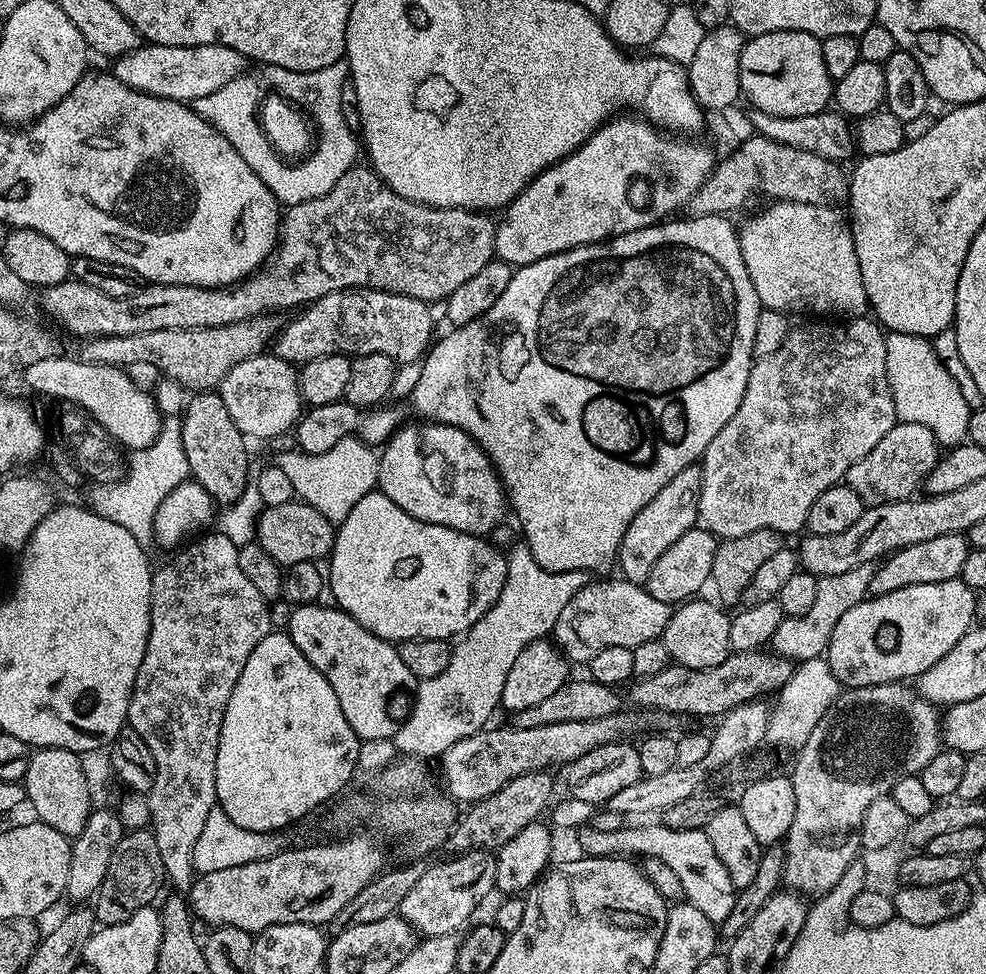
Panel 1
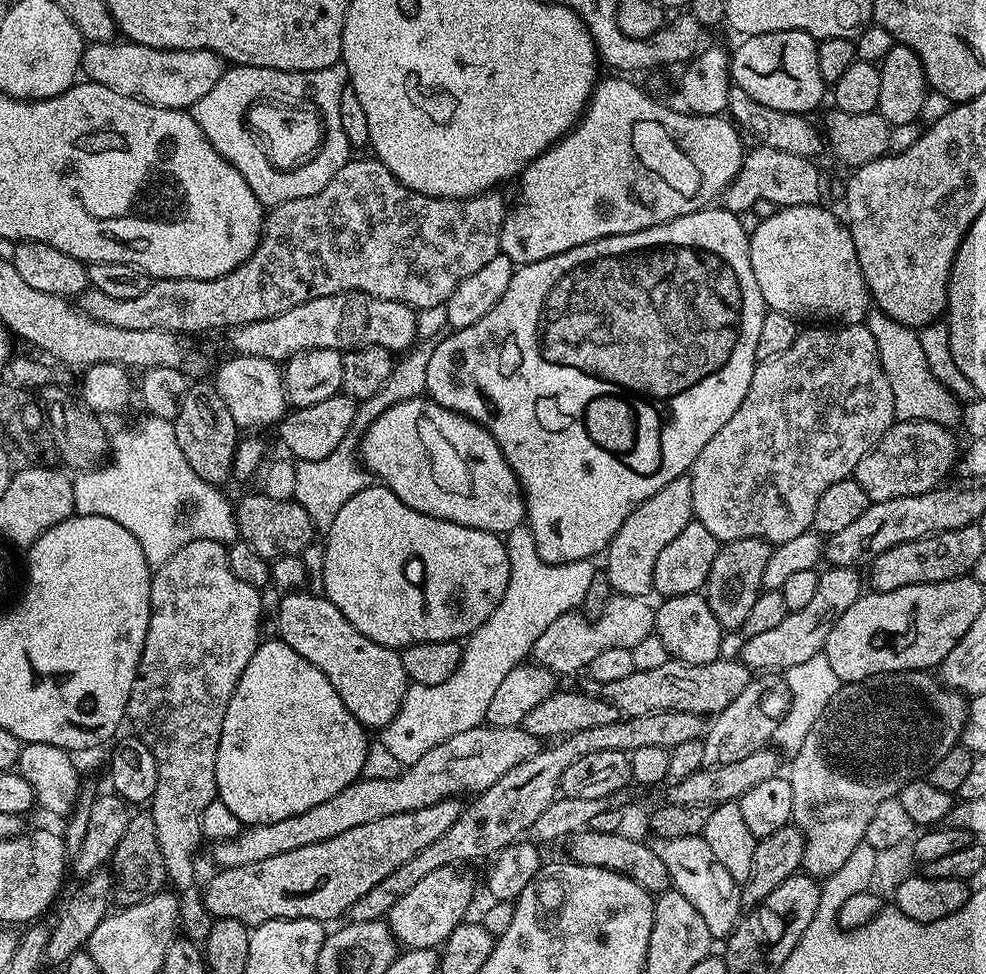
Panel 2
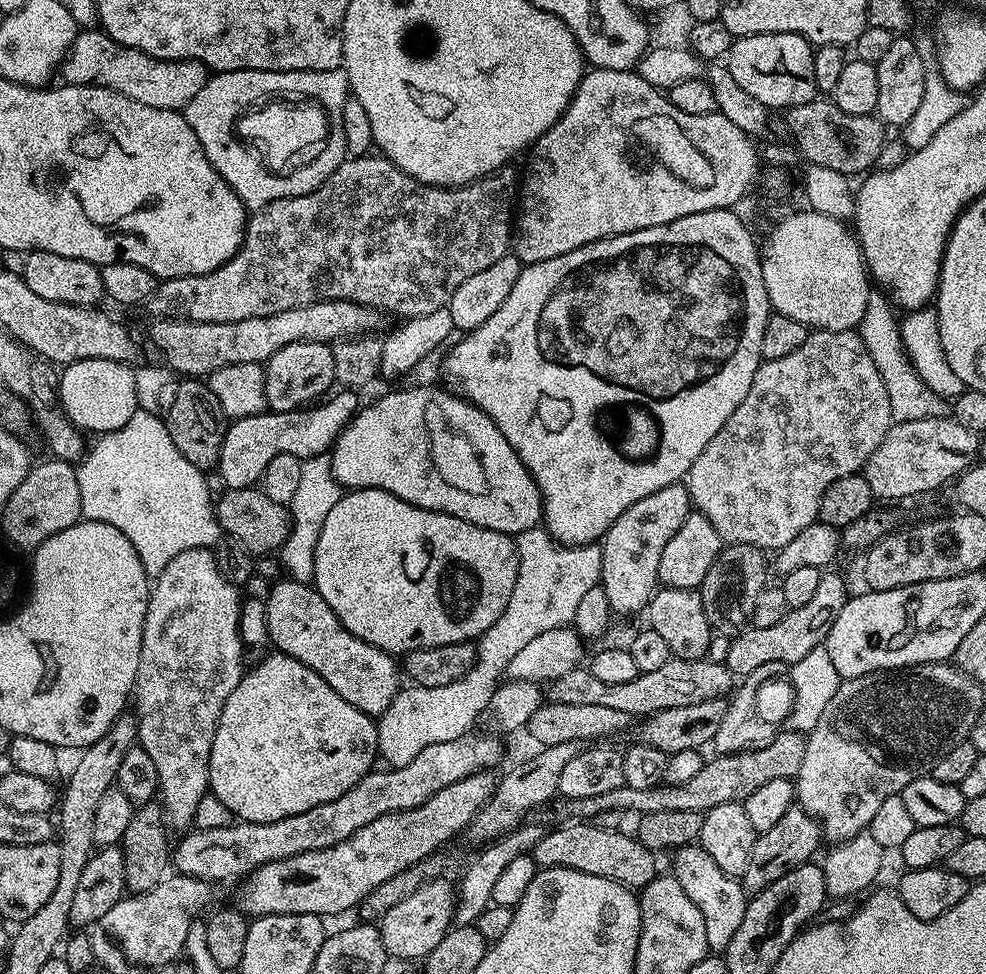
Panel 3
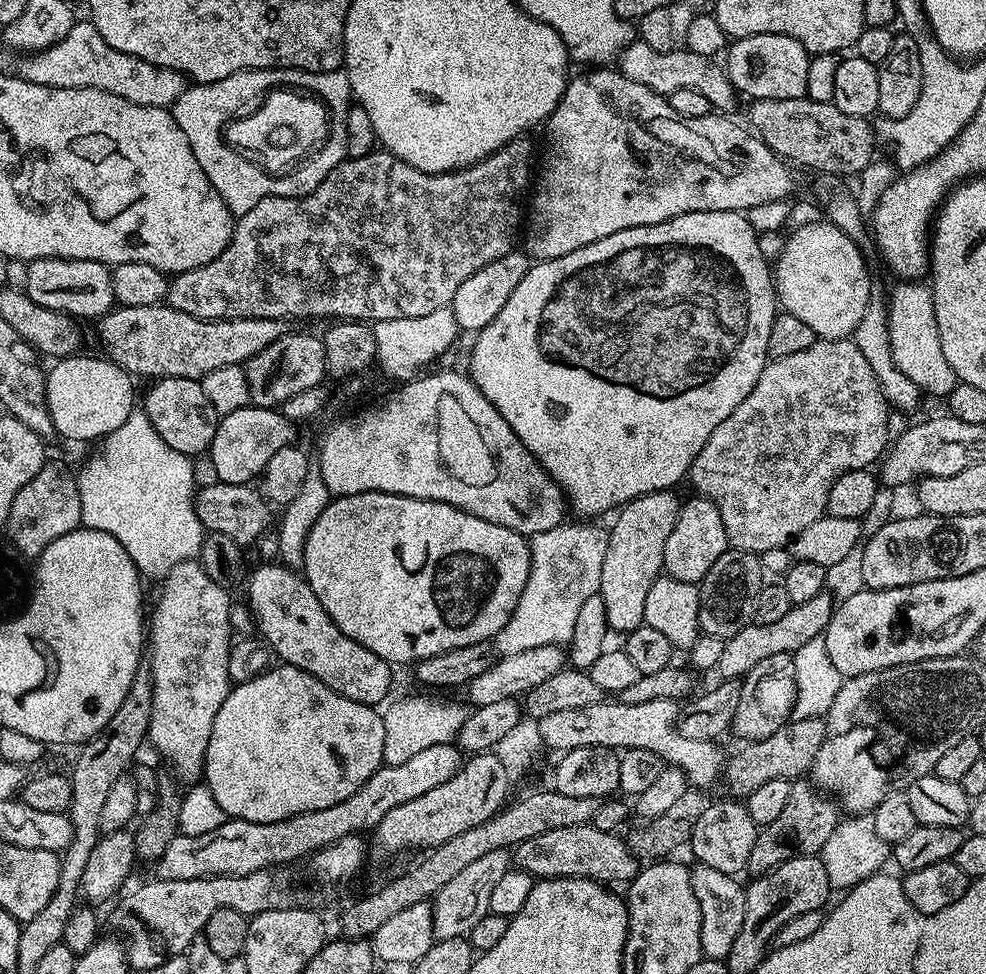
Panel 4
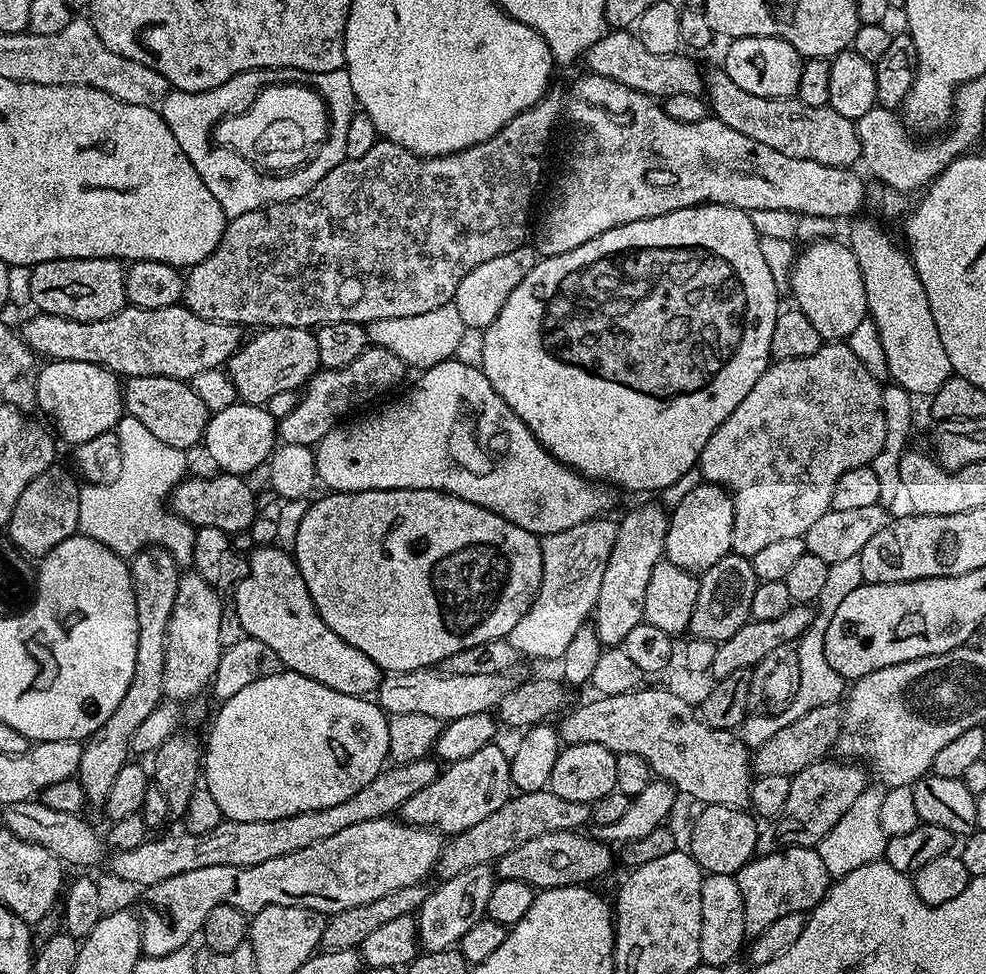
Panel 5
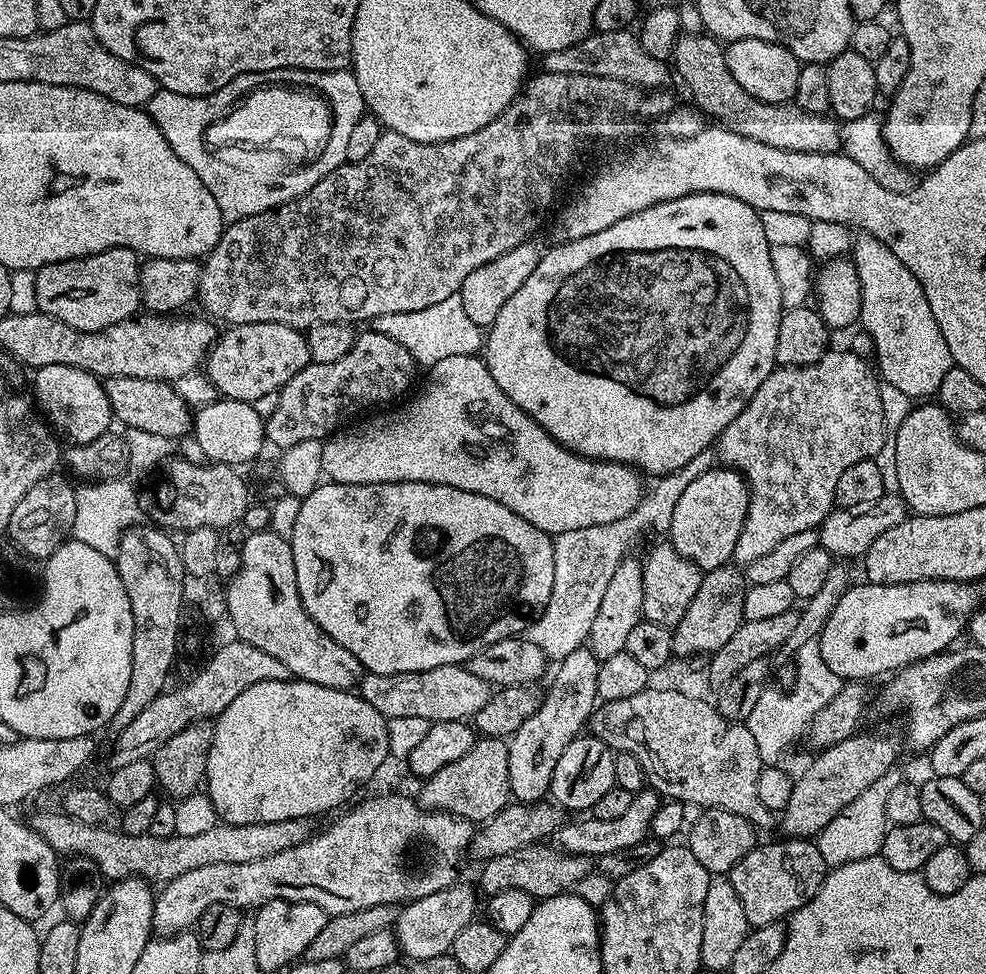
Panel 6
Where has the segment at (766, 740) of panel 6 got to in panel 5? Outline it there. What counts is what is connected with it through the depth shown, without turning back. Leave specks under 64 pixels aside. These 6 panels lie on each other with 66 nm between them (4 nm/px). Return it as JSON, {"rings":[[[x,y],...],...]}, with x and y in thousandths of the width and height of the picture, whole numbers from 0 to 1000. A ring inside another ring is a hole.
{"rings":[[[836,634],[831,637],[831,639],[825,637],[824,642],[811,654],[808,663],[811,701],[807,705],[806,714],[803,715],[801,722],[794,728],[796,731],[791,736],[761,733],[756,737],[748,755],[759,765],[760,769],[765,770],[769,766],[773,766],[773,762],[777,762],[790,747],[804,743],[809,737],[813,737],[813,733],[826,729],[826,725],[834,725],[835,723],[851,720],[857,714],[858,699],[856,695],[848,691],[846,684],[842,684],[842,680],[838,676],[836,656],[838,655],[839,646]]]}

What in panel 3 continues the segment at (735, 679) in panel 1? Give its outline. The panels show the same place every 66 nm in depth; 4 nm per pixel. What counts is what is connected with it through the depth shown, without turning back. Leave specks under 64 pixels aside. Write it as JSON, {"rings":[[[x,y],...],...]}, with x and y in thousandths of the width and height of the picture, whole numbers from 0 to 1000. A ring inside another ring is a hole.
{"rings":[[[685,676],[668,686],[648,690],[639,700],[622,704],[602,696],[594,684],[577,688],[570,696],[559,699],[554,715],[559,722],[575,721],[578,725],[616,725],[628,729],[639,737],[661,735],[667,729],[680,729],[684,725],[704,725],[704,721],[716,721],[737,716],[744,706],[744,695],[735,682],[725,682],[718,677],[687,678]]]}

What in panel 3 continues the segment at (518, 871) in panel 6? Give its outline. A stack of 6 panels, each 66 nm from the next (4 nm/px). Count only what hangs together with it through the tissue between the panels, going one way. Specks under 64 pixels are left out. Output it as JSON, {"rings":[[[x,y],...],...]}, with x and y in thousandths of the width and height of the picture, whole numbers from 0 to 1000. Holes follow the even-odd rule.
{"rings":[[[576,844],[573,850],[556,852],[538,878],[548,891],[586,893],[590,897],[602,897],[606,901],[619,901],[623,906],[634,908],[636,912],[642,914],[653,912],[667,898],[664,883],[666,880],[661,873],[646,862],[644,857],[638,856],[636,858],[633,852],[606,852],[606,848],[602,848],[599,844]]]}

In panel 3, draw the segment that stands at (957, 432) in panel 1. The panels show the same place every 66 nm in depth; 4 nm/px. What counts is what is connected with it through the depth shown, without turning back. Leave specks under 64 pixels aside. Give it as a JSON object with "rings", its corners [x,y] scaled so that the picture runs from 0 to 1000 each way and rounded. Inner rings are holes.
{"rings":[[[881,299],[880,309],[878,310],[878,322],[874,322],[874,331],[870,340],[874,351],[878,351],[878,359],[882,359],[882,369],[886,371],[886,377],[890,379],[895,393],[899,396],[899,406],[903,408],[903,425],[906,432],[927,433],[935,429],[947,429],[948,427],[958,426],[959,412],[957,408],[947,405],[947,400],[943,400],[943,396],[939,396],[939,392],[935,392],[935,388],[931,386],[927,376],[921,370],[917,352],[913,346],[913,335],[910,325],[905,325],[904,319],[906,320],[906,317],[903,315],[903,309],[896,299]]]}

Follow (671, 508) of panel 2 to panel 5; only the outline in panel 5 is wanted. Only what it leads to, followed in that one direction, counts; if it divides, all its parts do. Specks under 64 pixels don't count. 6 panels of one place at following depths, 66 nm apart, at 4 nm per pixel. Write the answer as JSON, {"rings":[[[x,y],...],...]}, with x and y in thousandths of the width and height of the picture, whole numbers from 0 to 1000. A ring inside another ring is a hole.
{"rings":[[[668,516],[665,517],[649,517],[633,531],[628,531],[623,565],[619,565],[619,577],[615,577],[611,603],[606,606],[604,622],[598,633],[610,662],[632,662],[635,651],[652,638],[655,602],[659,598],[659,589],[663,589],[663,581],[673,574],[677,543],[678,527]]]}

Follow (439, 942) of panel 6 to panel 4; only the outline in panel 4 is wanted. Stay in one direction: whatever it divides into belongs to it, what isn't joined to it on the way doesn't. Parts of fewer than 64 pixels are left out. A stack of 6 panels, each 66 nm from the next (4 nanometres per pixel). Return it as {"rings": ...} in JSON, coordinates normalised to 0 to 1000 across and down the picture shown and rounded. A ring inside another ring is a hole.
{"rings":[[[514,871],[501,873],[477,885],[456,906],[448,910],[438,923],[438,955],[445,965],[472,962],[486,944],[496,939],[497,921],[502,909],[519,890],[519,877]]]}

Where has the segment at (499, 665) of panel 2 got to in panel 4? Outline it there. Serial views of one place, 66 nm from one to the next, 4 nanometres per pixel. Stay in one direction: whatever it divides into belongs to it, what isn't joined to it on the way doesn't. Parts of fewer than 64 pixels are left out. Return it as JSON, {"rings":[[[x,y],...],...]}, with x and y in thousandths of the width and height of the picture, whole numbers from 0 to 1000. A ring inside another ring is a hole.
{"rings":[[[573,536],[571,538],[567,538],[565,542],[562,544],[550,544],[550,548],[542,548],[537,554],[535,554],[535,564],[538,565],[538,569],[540,572],[538,573],[538,593],[533,593],[533,602],[529,606],[529,614],[525,614],[525,622],[521,622],[521,630],[517,634],[517,639],[513,639],[513,643],[509,643],[509,647],[505,647],[505,651],[501,655],[501,664],[504,668],[504,670],[510,671],[512,674],[516,674],[517,671],[525,671],[529,667],[542,667],[542,663],[554,663],[555,661],[566,661],[569,663],[575,662],[576,656],[578,655],[578,651],[582,651],[582,639],[584,637],[584,633],[586,631],[586,626],[590,622],[590,618],[594,618],[594,614],[598,614],[599,612],[605,611],[609,607],[609,594],[611,593],[611,576],[615,574],[615,561],[617,560],[617,542],[611,540],[611,542],[608,542],[608,537],[604,536],[584,536],[588,538],[579,538],[579,536]],[[410,715],[407,719],[400,719],[387,731],[391,745],[391,763],[387,766],[387,774],[389,784],[396,786],[408,786],[408,782],[413,782],[415,778],[420,778],[420,774],[436,766],[459,763],[476,733],[476,728],[470,722],[449,723],[434,715]]]}

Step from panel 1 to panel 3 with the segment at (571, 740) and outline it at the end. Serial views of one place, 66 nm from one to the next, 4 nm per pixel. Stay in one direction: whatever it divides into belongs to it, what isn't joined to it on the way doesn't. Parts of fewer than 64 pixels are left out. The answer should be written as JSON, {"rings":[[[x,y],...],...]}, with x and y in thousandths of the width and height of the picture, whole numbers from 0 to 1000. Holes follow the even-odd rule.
{"rings":[[[476,754],[469,758],[459,758],[457,762],[440,762],[440,766],[432,766],[412,786],[403,789],[390,787],[389,793],[378,791],[363,803],[363,807],[355,807],[347,819],[339,819],[339,823],[327,823],[327,828],[318,828],[318,832],[306,832],[306,836],[294,836],[294,840],[282,840],[282,844],[246,844],[233,845],[224,850],[204,850],[192,853],[183,863],[177,863],[176,874],[172,879],[172,887],[184,899],[196,899],[198,903],[242,905],[253,899],[258,893],[270,889],[274,885],[282,885],[286,881],[298,881],[298,877],[310,877],[314,873],[331,873],[335,869],[343,869],[343,864],[351,864],[355,856],[367,852],[379,840],[387,840],[387,836],[400,836],[404,832],[416,832],[420,828],[428,828],[432,819],[444,815],[444,811],[452,811],[452,807],[460,807],[469,799],[477,799],[477,795],[502,790],[507,780],[508,761],[494,754]]]}

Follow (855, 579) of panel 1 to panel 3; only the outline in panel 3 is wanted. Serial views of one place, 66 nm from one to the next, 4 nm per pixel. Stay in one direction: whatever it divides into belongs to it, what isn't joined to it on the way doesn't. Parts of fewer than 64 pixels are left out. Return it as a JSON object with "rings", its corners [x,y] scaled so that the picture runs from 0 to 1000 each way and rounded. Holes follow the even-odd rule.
{"rings":[[[833,586],[824,617],[817,618],[817,622],[799,625],[793,639],[772,645],[759,643],[741,654],[733,682],[740,687],[743,695],[757,695],[774,681],[791,680],[800,684],[808,682],[810,678],[817,676],[817,671],[822,671],[822,667],[833,664],[839,658],[842,643],[846,643],[846,634],[854,630],[854,622],[858,622],[862,611],[862,605],[856,601],[855,593],[844,586]]]}

